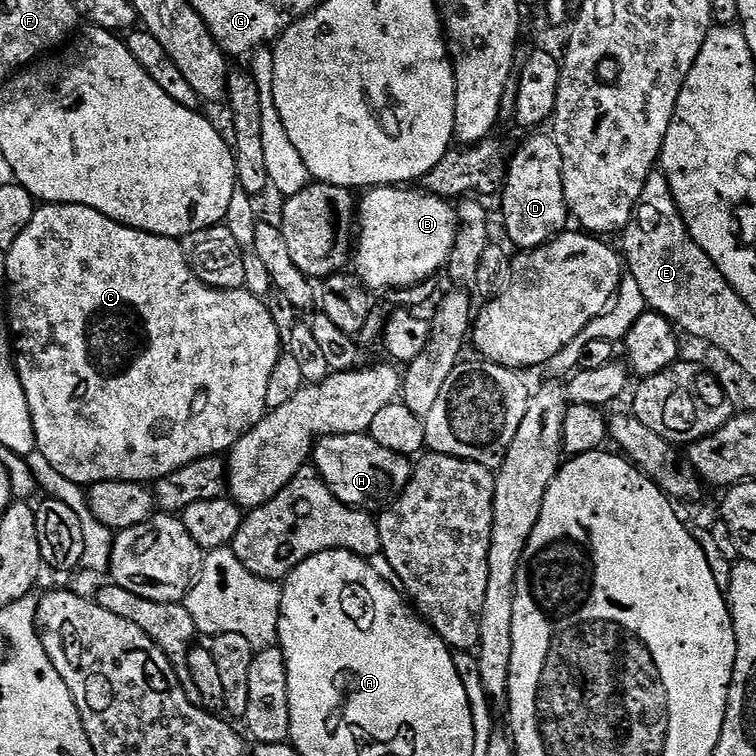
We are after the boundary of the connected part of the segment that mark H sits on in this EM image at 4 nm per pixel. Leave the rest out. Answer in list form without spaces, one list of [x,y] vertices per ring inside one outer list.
[[[367,433],[321,437],[313,448],[312,464],[343,504],[365,510],[391,505],[404,492],[413,470],[407,457],[380,446]]]

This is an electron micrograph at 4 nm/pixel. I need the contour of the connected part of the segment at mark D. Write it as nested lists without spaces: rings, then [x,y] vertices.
[[[532,134],[528,141],[511,157],[508,178],[504,181],[504,228],[517,244],[517,249],[531,250],[547,244],[565,231],[570,224],[570,213],[562,182],[562,150],[551,135]]]

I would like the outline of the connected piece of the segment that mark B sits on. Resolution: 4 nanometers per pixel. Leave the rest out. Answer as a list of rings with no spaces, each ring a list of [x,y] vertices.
[[[385,186],[365,191],[358,200],[355,275],[369,293],[414,287],[443,269],[456,241],[456,208],[416,186]]]

